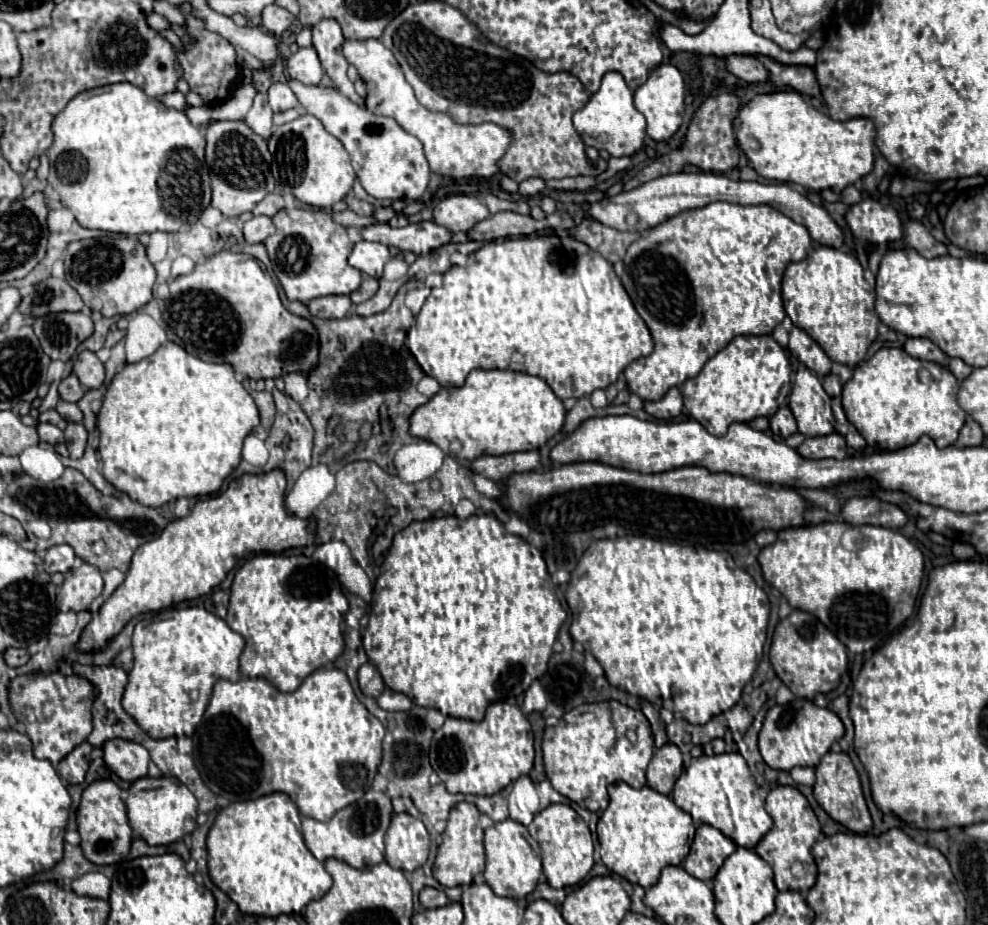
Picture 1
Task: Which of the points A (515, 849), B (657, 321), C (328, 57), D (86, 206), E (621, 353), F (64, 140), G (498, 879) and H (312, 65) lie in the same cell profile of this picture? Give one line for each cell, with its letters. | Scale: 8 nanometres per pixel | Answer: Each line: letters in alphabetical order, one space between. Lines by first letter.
A G
B
C
D F
E
H

